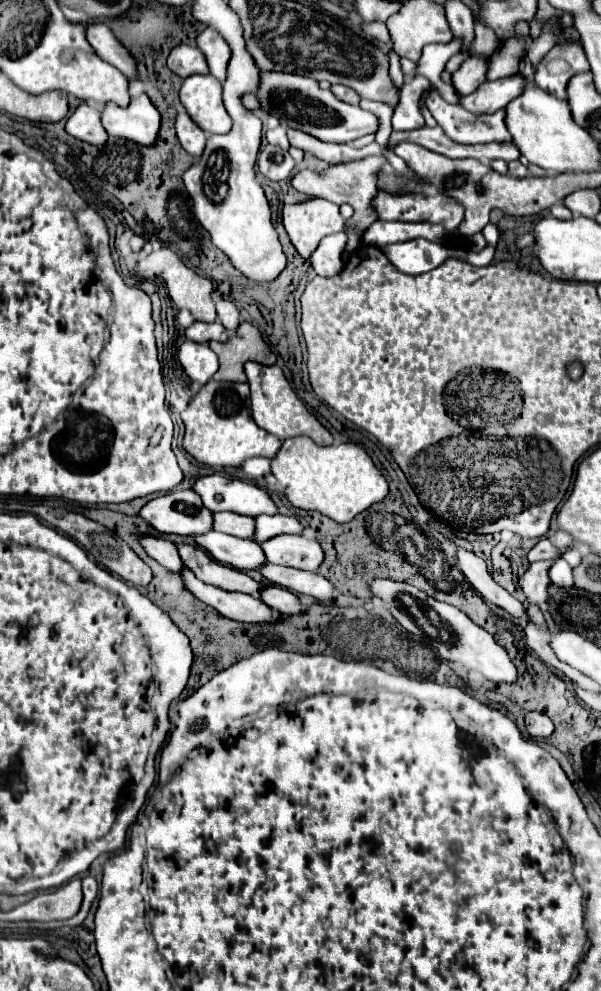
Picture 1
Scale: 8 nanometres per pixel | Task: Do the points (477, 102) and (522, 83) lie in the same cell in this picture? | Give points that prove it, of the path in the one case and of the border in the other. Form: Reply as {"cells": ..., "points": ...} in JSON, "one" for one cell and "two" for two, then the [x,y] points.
{"cells":"one","points":[[500,93]]}

